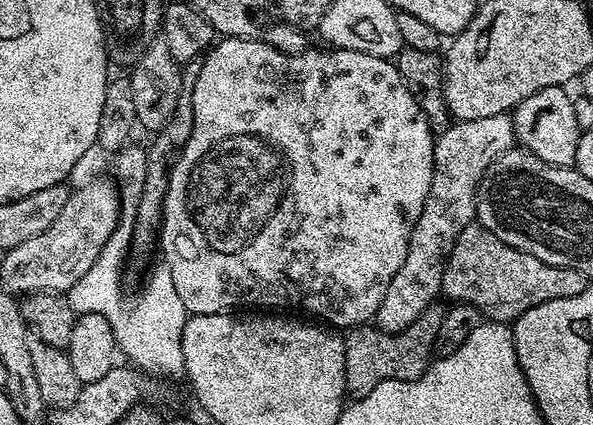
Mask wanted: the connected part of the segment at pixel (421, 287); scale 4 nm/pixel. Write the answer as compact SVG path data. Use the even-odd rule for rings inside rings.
M509 113L491 115L487 119L457 121L434 140L431 191L427 191L423 211L413 225L407 259L403 259L403 267L395 271L391 287L387 287L383 303L379 303L376 328L384 333L403 331L423 315L428 305L438 300L447 259L463 227L474 224L477 216L479 183L496 157L514 145L513 118Z

